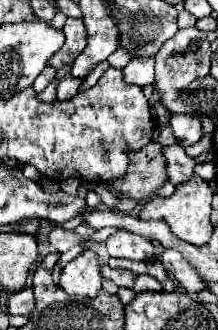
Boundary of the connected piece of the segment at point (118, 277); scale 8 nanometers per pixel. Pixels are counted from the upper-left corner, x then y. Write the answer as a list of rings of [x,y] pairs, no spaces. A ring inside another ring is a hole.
[[[108,265],[102,267],[102,277],[106,279],[112,279],[118,287],[134,287],[134,281],[136,281],[136,273],[128,271],[128,269],[110,269]]]

